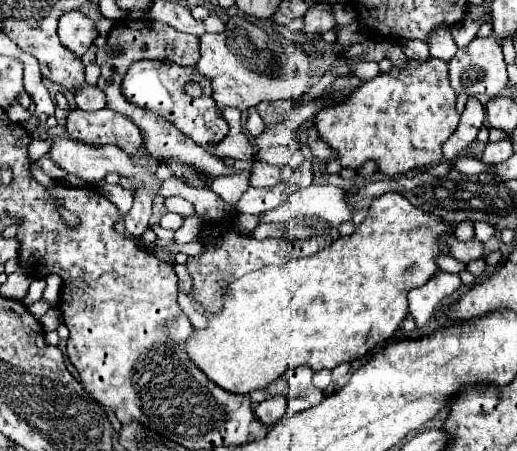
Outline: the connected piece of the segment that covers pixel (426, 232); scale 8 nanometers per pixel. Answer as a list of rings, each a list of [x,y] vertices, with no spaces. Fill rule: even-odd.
[[[385,193],[381,197],[377,197],[371,207],[369,207],[369,215],[367,219],[357,225],[357,229],[353,231],[353,235],[349,237],[339,237],[337,241],[333,241],[331,247],[323,249],[321,253],[315,253],[311,257],[299,257],[299,259],[291,259],[279,267],[275,265],[267,265],[261,267],[257,271],[251,271],[247,275],[243,275],[241,279],[233,281],[225,295],[223,295],[223,309],[217,315],[209,315],[209,327],[203,331],[195,331],[193,337],[185,343],[185,351],[187,355],[195,361],[195,365],[211,379],[215,381],[219,387],[223,387],[225,391],[231,393],[241,393],[241,395],[249,395],[255,389],[265,389],[269,383],[273,383],[279,375],[283,375],[287,369],[299,367],[299,365],[307,365],[313,371],[321,371],[321,369],[335,369],[339,363],[347,363],[347,361],[355,361],[365,357],[373,347],[377,347],[379,343],[387,341],[389,337],[395,335],[395,331],[401,327],[403,319],[407,317],[407,293],[415,287],[425,285],[437,271],[439,267],[435,265],[435,257],[439,255],[449,255],[449,247],[443,243],[445,235],[453,233],[453,225],[447,223],[443,217],[435,217],[429,213],[423,213],[421,209],[413,207],[403,195],[399,193]]]

